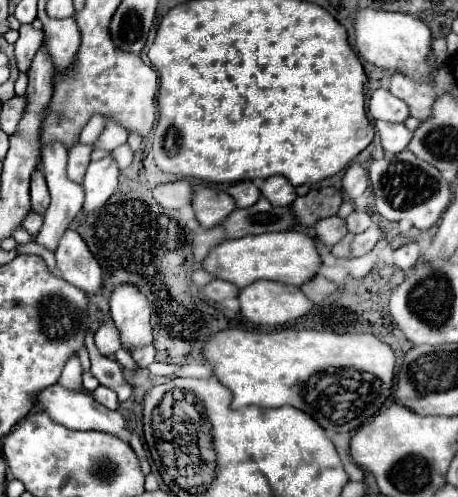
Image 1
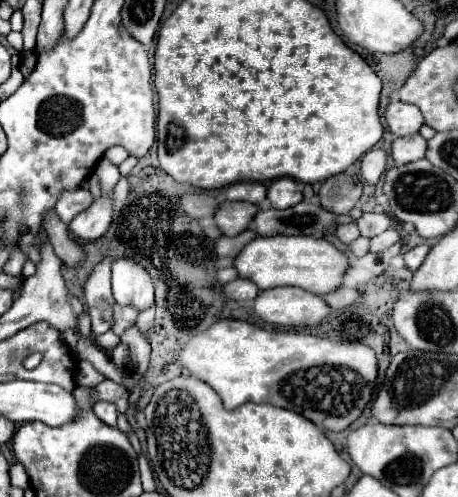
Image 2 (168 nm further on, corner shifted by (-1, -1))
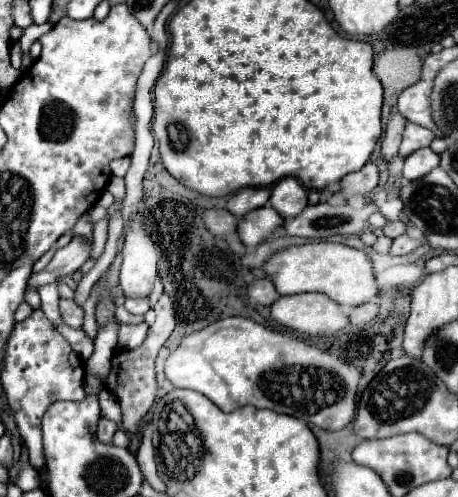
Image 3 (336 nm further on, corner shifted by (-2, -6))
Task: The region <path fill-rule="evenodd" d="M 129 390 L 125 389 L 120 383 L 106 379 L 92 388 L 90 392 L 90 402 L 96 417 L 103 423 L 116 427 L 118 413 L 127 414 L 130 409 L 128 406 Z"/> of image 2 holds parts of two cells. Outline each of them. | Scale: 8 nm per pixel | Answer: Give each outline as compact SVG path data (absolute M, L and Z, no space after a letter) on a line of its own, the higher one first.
M106 379L103 383L99 383L97 387L92 388L90 392L90 402L92 404L97 401L111 402L117 407L117 412L121 414L129 413L128 397L130 396L129 390L125 389L120 383Z
M97 401L97 403L92 404L92 410L103 423L116 427L118 417L116 405L107 401Z

